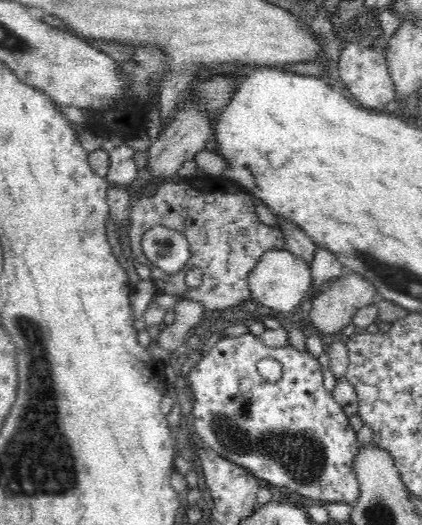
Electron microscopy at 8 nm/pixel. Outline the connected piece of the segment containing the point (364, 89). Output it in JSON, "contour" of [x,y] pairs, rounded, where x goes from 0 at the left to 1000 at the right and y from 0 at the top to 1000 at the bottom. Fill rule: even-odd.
{"contour":[[[858,78],[818,86],[801,114],[801,135],[820,171],[848,190],[863,208],[893,211],[908,200],[941,189],[938,164],[919,135],[912,103]]]}

